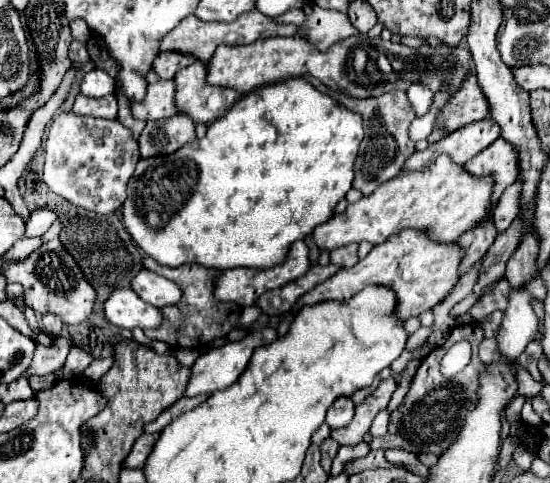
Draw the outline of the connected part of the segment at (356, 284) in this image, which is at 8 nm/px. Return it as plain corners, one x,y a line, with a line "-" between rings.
405,229
403,233
395,233
395,237
389,237
383,245
375,245
365,259
361,259
351,269
337,271
331,279
317,285
311,293
303,295
295,309
301,305
313,305
325,299
345,301
359,293
367,285
387,285
395,289
399,301
397,301
397,313
401,319
409,319
413,315
421,315
427,309
433,309
437,303
441,303
457,285
459,281
459,265
465,257
465,251
459,247
459,243
443,243
429,237
425,229

